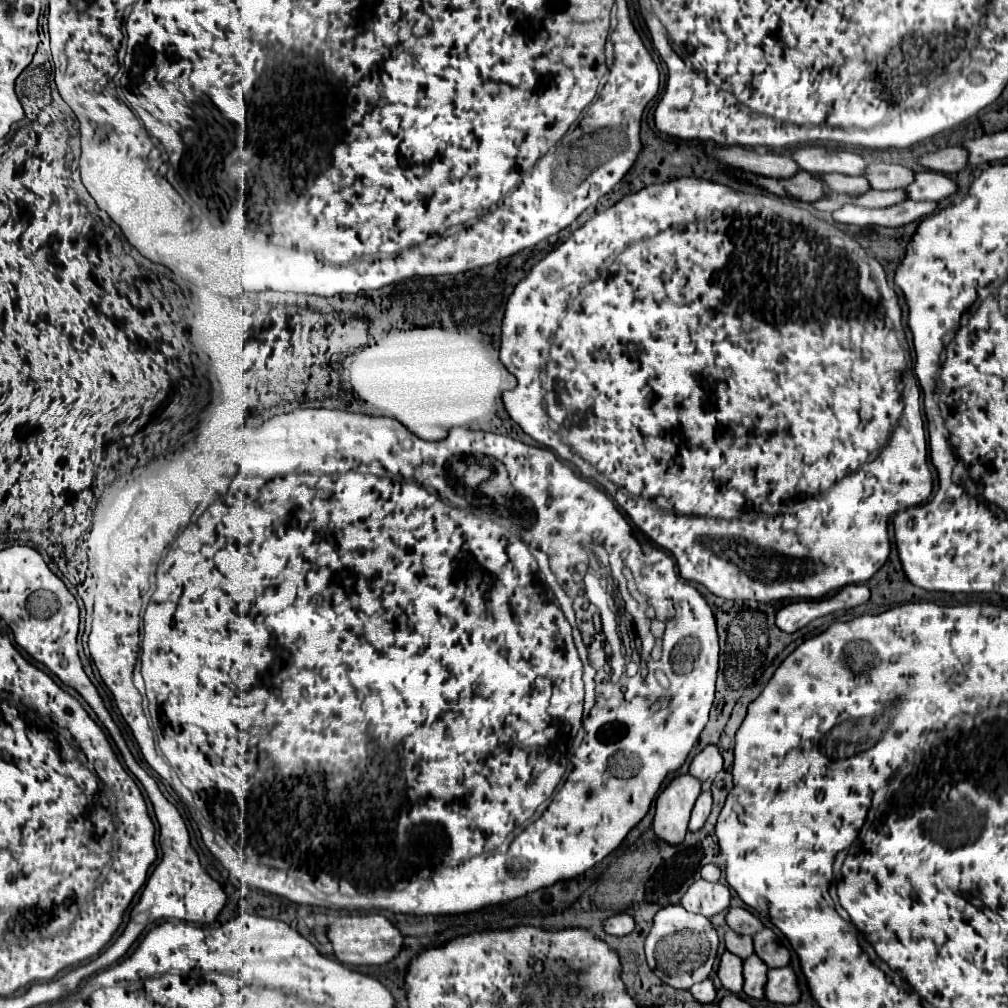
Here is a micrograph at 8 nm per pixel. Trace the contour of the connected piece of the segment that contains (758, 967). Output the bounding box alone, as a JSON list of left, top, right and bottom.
[744,956,766,1000]

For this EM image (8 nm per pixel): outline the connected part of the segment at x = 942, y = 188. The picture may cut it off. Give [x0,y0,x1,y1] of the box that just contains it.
[904,172,956,202]

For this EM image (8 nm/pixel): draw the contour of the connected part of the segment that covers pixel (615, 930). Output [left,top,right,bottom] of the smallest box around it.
[604,914,634,936]

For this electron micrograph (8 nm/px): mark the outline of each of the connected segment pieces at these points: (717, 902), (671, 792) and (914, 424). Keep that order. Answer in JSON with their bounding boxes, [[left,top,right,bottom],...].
[[680,880,730,918],[654,774,700,846],[500,178,932,602]]

